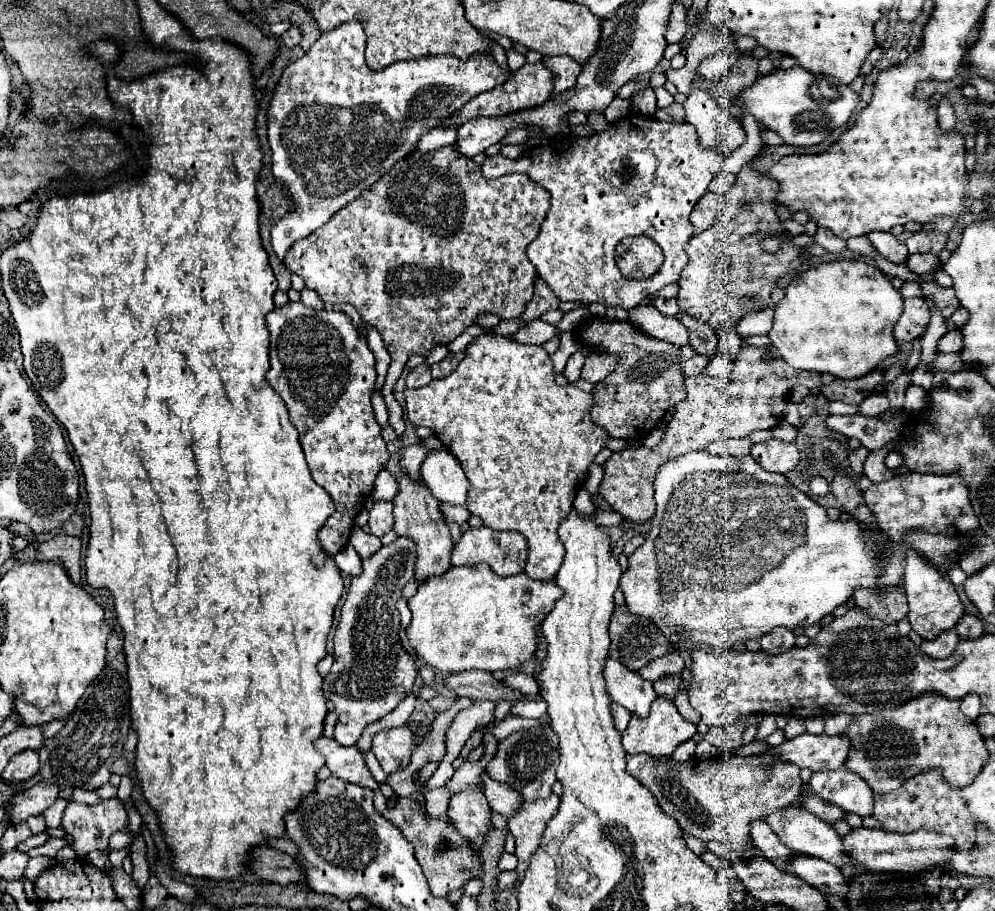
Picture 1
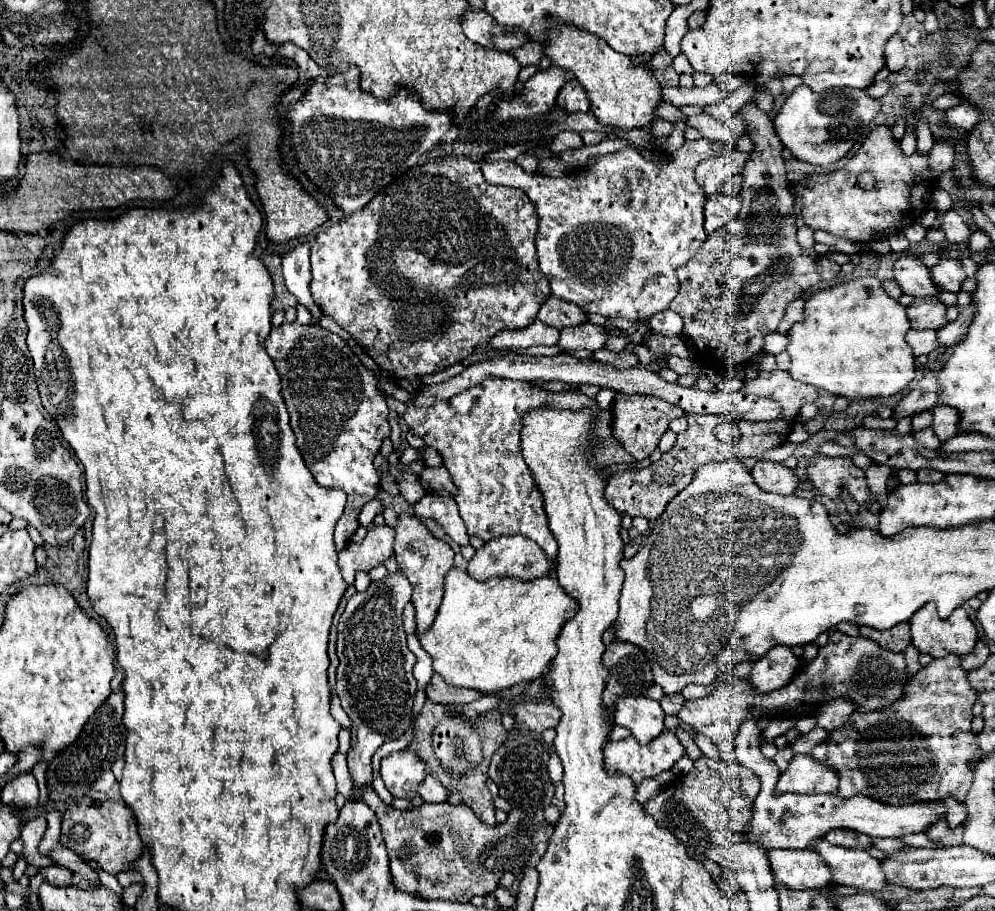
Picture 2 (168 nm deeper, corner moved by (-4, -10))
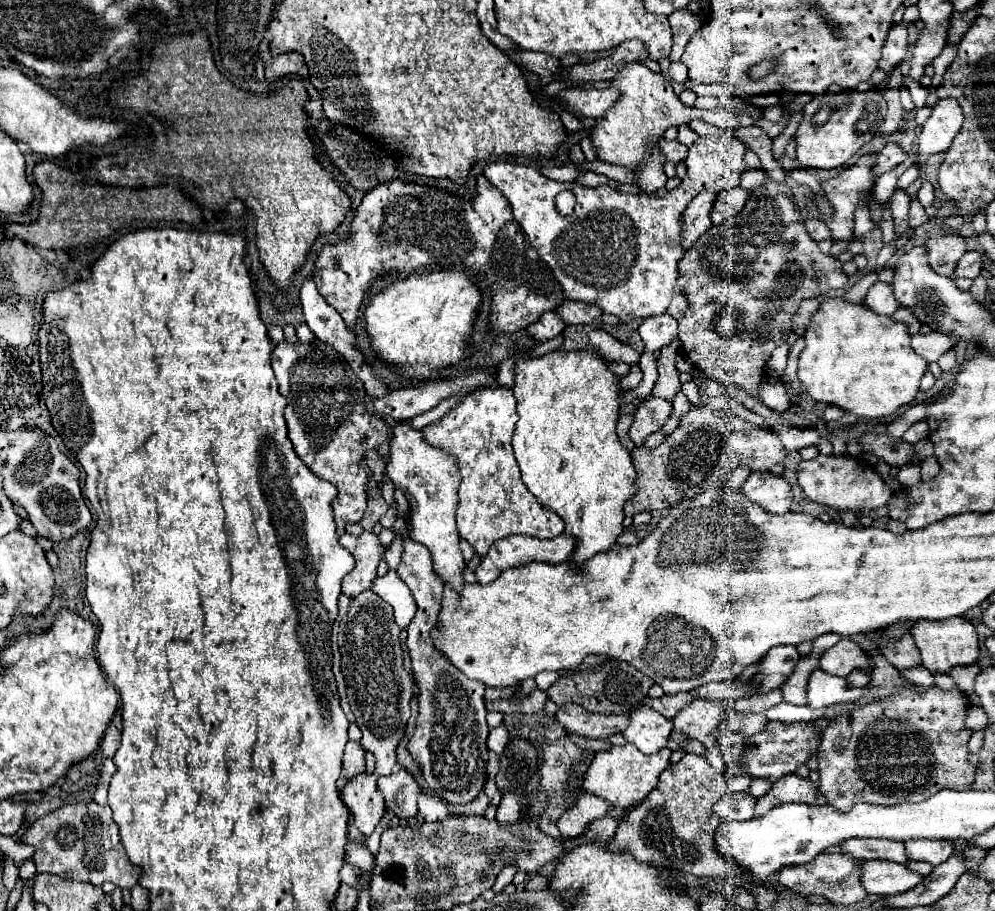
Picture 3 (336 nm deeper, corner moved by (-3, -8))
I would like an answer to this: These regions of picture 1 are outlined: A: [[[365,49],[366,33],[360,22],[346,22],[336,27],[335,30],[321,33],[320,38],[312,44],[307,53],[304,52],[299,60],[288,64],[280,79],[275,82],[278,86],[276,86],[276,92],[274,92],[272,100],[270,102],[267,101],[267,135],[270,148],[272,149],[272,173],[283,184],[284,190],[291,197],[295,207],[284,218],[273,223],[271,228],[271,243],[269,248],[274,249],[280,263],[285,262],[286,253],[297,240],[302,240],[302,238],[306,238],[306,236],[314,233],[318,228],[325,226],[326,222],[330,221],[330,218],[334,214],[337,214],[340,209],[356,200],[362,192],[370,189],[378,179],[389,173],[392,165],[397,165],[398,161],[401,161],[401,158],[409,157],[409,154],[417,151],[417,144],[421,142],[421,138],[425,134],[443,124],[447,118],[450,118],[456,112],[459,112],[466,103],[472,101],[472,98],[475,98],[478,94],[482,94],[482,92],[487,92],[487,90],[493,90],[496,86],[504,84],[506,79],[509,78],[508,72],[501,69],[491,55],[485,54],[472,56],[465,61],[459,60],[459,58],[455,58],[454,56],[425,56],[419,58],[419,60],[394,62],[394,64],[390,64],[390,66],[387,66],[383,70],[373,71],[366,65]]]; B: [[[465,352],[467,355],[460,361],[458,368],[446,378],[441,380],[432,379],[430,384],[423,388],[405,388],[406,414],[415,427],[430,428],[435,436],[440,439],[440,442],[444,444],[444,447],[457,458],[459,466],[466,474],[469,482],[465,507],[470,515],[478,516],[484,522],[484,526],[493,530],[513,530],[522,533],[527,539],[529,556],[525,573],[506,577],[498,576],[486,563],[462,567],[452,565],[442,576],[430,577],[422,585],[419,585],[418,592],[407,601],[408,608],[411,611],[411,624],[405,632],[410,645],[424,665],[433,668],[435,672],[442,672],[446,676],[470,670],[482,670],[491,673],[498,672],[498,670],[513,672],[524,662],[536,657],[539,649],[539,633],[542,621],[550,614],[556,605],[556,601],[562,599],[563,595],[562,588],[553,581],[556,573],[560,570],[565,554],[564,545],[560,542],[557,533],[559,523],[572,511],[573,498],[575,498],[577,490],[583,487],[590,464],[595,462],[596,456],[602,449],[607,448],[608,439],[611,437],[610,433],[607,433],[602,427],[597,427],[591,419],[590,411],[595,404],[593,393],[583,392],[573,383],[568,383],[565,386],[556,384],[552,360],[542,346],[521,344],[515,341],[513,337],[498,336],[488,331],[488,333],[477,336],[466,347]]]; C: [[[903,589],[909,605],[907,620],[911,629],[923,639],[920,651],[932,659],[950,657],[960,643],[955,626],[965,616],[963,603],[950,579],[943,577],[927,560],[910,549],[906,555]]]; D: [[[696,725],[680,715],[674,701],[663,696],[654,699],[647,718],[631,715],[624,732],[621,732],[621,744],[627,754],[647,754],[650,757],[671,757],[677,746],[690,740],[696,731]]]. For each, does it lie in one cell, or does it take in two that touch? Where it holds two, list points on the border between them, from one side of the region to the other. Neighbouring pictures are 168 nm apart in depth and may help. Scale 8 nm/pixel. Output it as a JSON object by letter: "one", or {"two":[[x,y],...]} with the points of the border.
{"A":"one","B":{"two":[[524,573],[534,579],[552,581]]},"C":{"two":[[954,629],[942,631],[934,639],[923,640]]},"D":"one"}

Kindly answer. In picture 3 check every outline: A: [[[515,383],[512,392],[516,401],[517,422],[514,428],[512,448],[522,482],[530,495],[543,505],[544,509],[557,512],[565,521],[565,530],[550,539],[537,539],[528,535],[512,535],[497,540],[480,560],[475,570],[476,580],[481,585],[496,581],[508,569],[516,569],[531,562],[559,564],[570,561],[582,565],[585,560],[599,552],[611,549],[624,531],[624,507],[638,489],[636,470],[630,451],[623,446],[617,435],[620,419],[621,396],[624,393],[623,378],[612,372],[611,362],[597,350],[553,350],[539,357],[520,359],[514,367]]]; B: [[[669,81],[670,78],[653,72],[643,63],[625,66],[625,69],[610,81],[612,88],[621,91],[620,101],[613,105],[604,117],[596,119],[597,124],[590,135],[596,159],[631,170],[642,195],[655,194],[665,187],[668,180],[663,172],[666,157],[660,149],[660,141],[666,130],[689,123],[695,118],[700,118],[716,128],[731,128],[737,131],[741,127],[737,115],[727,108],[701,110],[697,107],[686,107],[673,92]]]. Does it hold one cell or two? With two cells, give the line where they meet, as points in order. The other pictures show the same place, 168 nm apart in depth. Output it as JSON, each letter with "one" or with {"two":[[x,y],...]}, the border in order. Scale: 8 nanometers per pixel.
{"A":{"two":[[564,532],[570,533],[576,539],[574,549],[569,558],[570,560]]},"B":"one"}

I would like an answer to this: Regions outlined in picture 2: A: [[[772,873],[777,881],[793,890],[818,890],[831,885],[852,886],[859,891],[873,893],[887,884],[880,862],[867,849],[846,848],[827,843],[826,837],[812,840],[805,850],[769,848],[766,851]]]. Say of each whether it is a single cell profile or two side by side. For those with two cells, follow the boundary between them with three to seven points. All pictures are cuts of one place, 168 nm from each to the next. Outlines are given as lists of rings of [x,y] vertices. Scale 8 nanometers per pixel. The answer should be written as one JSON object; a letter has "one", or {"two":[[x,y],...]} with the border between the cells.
{"A":{"two":[[807,848],[812,849],[819,856],[829,870],[835,884]]}}

